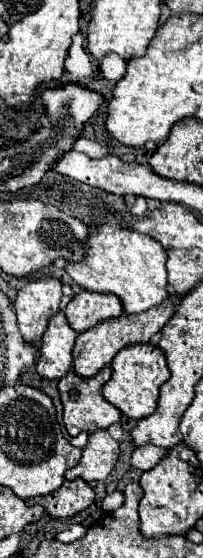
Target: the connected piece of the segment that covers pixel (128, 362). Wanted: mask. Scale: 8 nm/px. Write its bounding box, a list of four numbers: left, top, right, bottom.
[103,343,171,419]

